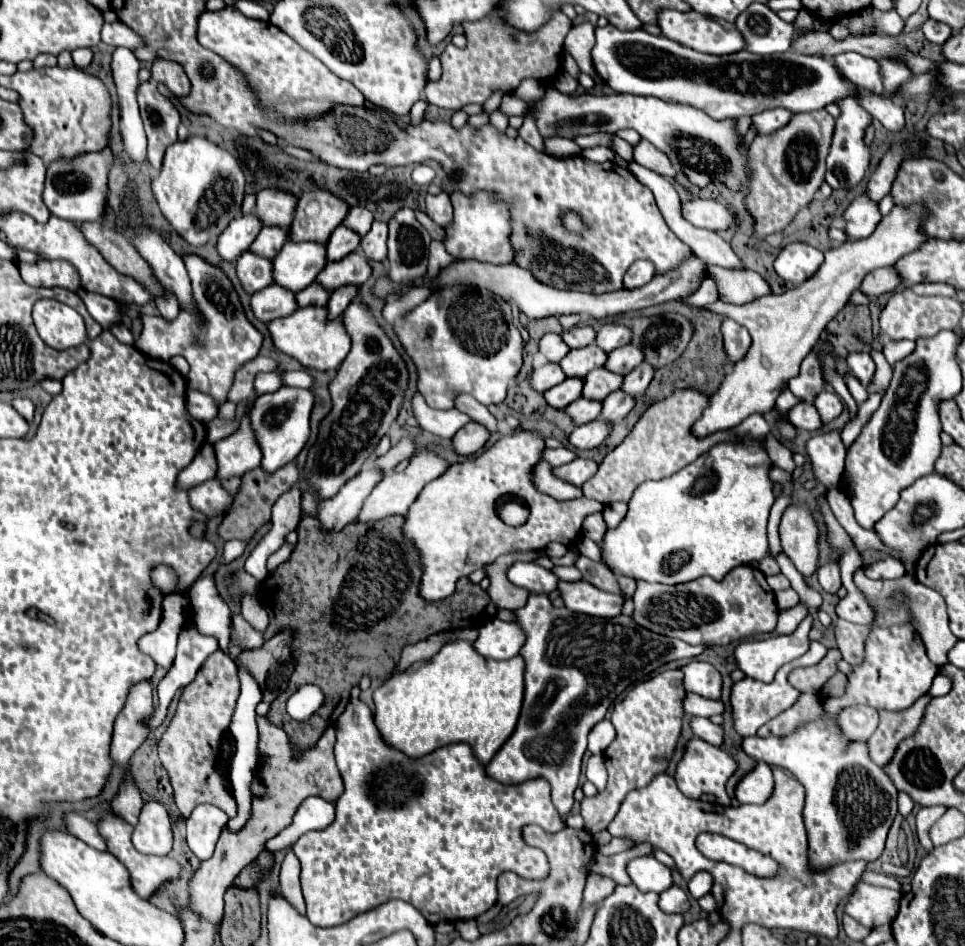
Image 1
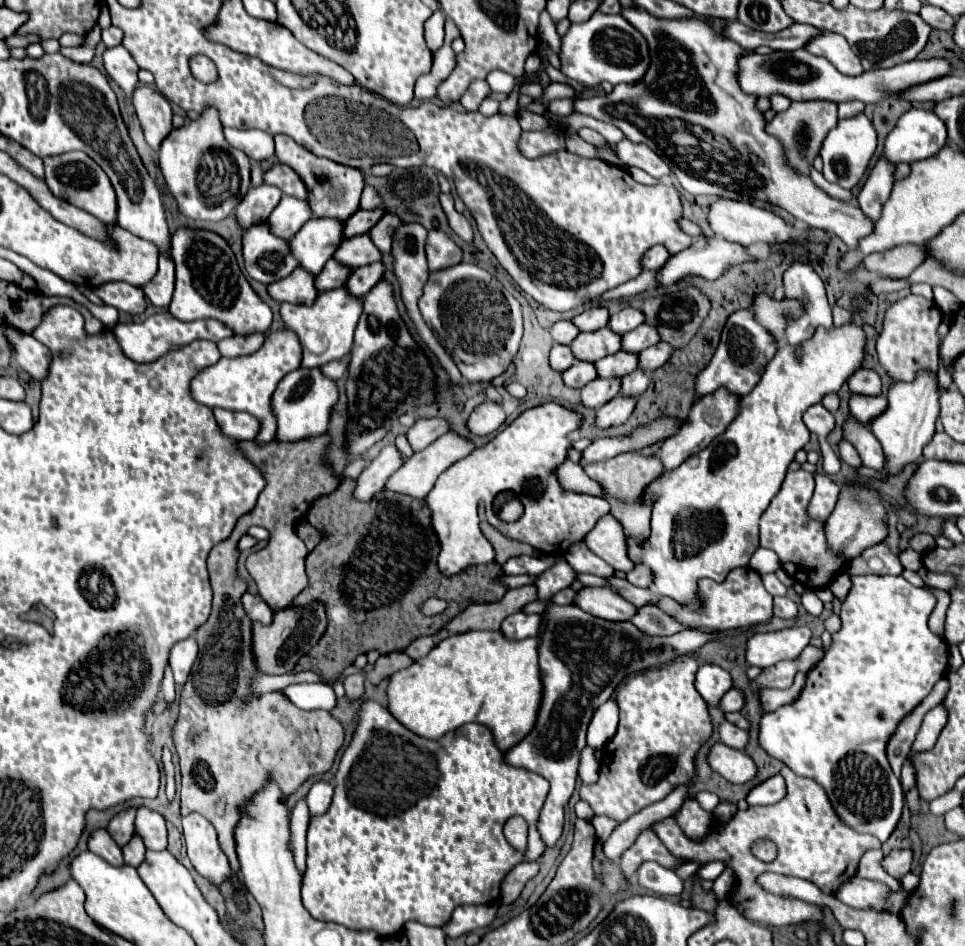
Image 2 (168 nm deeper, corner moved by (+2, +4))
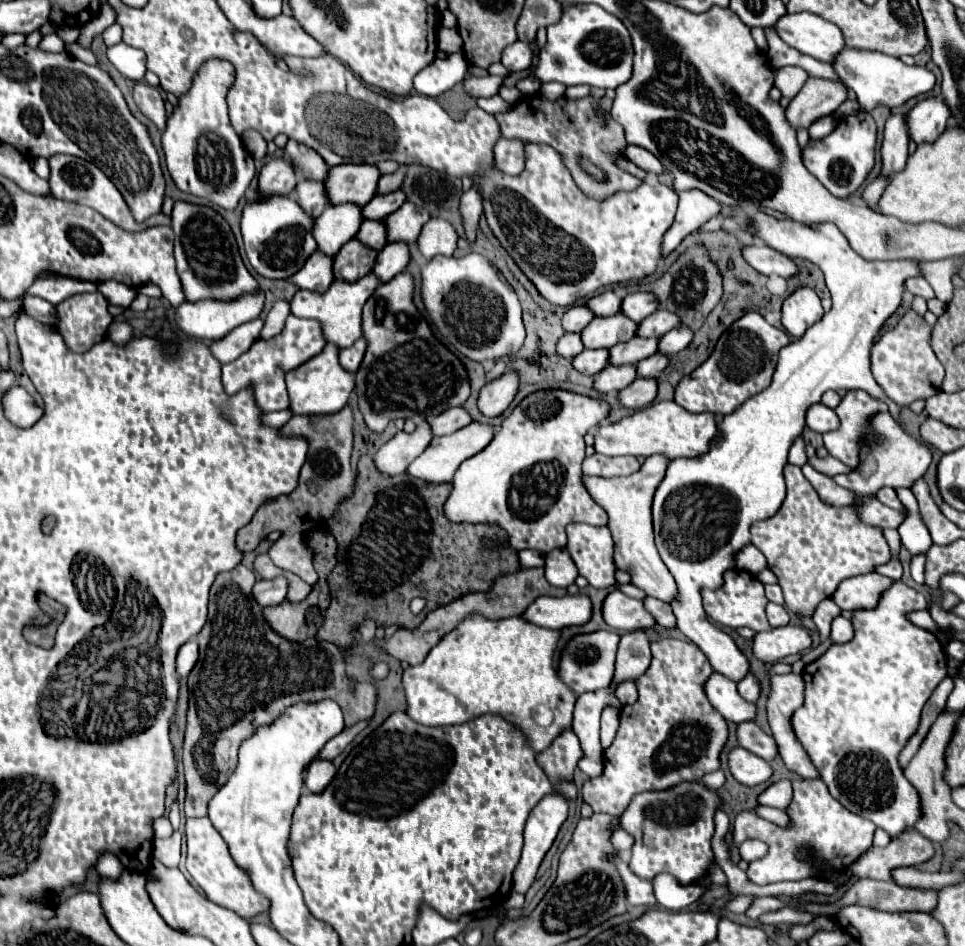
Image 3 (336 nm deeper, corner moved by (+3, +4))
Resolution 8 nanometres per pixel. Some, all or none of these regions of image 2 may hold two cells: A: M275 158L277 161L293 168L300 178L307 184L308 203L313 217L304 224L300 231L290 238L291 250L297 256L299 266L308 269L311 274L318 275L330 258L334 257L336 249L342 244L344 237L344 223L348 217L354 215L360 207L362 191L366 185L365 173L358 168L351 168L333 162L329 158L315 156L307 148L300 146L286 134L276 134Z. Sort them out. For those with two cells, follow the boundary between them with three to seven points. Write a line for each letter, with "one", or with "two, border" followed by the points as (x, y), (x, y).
A: two, border (313, 217), (333, 217), (344, 222)

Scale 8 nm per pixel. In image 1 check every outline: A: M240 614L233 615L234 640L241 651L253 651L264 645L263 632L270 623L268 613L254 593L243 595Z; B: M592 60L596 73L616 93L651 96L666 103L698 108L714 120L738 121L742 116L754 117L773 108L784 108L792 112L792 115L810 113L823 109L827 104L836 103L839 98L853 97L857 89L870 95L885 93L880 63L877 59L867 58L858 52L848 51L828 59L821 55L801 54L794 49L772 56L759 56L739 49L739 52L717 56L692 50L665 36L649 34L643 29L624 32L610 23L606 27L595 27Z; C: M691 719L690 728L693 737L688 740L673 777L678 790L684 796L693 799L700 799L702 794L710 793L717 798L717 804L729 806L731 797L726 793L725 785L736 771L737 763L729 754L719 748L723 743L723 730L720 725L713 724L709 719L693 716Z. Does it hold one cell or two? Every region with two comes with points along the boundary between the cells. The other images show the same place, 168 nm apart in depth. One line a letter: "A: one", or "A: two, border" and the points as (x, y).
A: two, border (239, 614), (251, 624), (262, 632)
B: two, border (832, 59), (838, 70), (856, 89)
C: two, border (693, 737), (700, 737), (718, 747)

